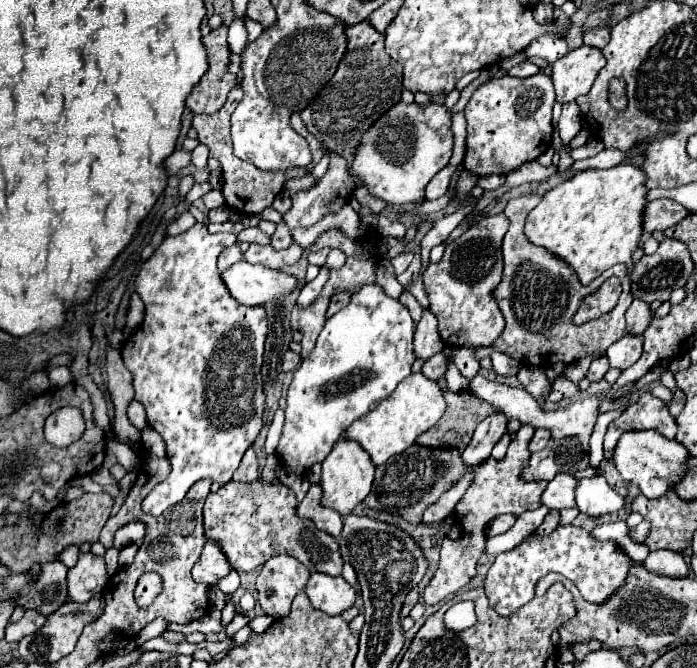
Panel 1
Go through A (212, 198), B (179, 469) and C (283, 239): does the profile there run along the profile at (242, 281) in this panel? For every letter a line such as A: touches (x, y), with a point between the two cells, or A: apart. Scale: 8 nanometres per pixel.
A: apart
B: touches (233, 297)
C: apart

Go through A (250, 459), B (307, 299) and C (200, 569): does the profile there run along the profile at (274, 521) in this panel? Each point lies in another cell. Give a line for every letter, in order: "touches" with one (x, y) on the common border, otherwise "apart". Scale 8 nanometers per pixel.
A: touches (244, 482)
B: apart
C: touches (222, 552)

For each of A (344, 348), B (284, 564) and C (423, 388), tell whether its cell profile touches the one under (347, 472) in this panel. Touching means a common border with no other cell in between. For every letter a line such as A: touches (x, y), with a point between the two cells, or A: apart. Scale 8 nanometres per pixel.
A: touches (331, 449)
B: apart
C: touches (362, 447)

